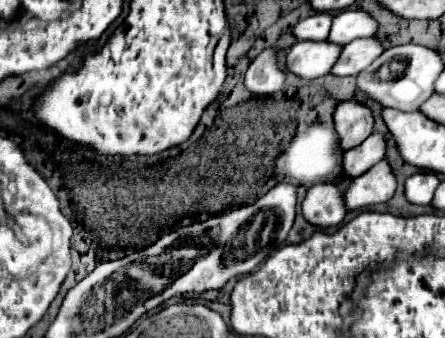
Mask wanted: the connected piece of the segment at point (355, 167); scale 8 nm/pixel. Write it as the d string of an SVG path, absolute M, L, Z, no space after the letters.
M370 134L360 146L348 150L342 158L342 172L348 178L358 178L384 158L386 142L380 134Z

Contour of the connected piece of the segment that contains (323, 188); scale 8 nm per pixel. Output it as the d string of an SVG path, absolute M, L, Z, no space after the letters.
M334 184L312 186L302 202L302 216L318 228L338 226L346 216L342 194Z

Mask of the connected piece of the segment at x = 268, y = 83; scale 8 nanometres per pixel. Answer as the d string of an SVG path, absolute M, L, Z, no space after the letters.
M264 50L246 70L244 88L256 96L270 96L284 86L284 66L276 64L276 50Z

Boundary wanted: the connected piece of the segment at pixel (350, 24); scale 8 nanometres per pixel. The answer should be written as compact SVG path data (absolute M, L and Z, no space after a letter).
M344 10L338 12L332 20L332 28L328 34L328 42L332 44L348 44L354 38L370 38L376 34L376 20L372 20L370 14L366 14L364 10Z

